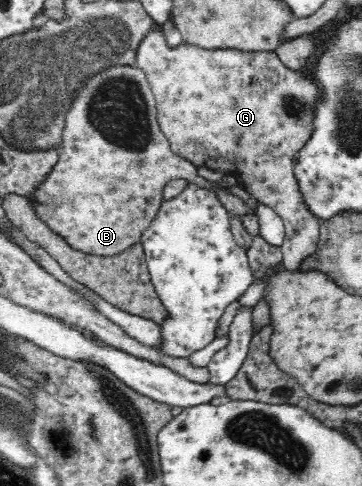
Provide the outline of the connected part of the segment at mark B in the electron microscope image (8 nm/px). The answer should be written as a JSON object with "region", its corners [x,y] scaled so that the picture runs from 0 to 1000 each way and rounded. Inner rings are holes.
{"region":[[[285,136],[215,167],[177,222],[163,302],[163,329],[66,405],[102,455],[155,488],[171,490],[207,519],[243,529],[318,531],[390,500],[395,477],[456,409],[461,379],[486,368],[530,370],[544,381],[599,393],[633,447],[707,438],[674,412],[627,389],[605,389],[583,374],[544,366],[541,346],[478,317],[470,292],[442,270],[431,206],[414,173],[401,150],[373,136]]]}

